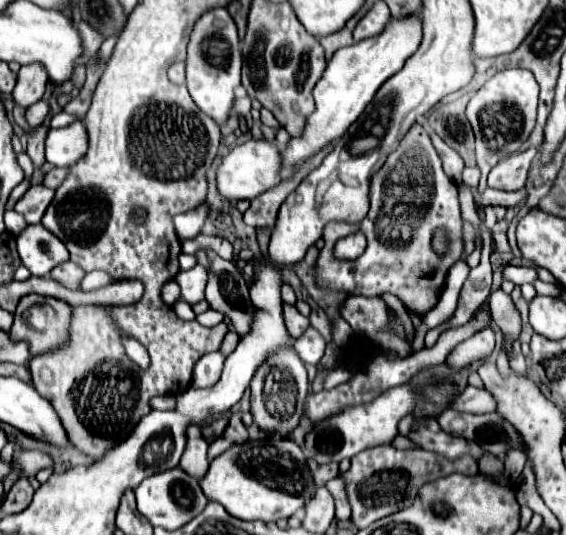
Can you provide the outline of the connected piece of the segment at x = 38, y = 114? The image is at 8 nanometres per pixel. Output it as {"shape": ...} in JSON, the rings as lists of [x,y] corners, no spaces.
{"shape":[[[38,101],[34,105],[30,105],[30,109],[26,109],[26,121],[32,125],[32,127],[38,127],[42,125],[42,121],[50,115],[50,103],[48,101]]]}

